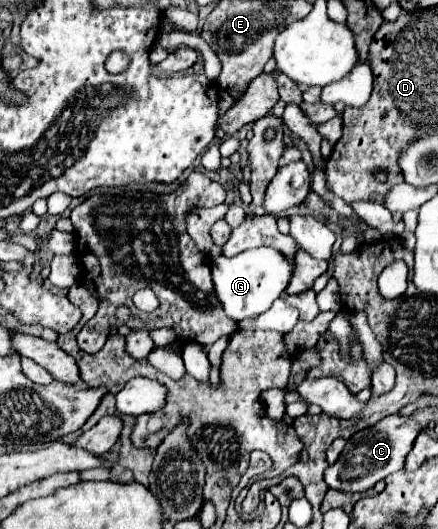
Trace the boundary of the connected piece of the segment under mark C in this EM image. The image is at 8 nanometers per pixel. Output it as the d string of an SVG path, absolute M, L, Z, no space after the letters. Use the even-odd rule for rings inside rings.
M388 415L382 421L378 421L376 425L358 431L356 435L352 435L346 441L346 447L340 453L346 457L338 459L334 465L330 465L324 471L324 481L328 483L330 489L338 489L338 491L352 491L352 493L368 491L386 475L402 469L404 457L412 449L412 443L414 443L416 435L420 433L420 429L422 429L422 425L412 417ZM350 455L356 455L356 457L350 457Z

